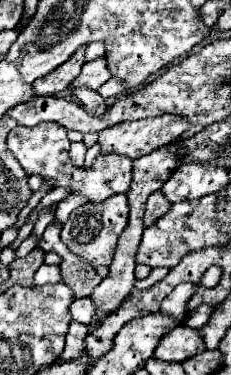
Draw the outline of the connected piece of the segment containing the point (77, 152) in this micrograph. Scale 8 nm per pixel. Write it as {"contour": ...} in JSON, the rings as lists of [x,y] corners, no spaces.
{"contour":[[[74,142],[70,146],[70,160],[72,160],[72,166],[76,168],[82,168],[84,166],[84,154],[86,154],[86,144],[84,142]]]}

